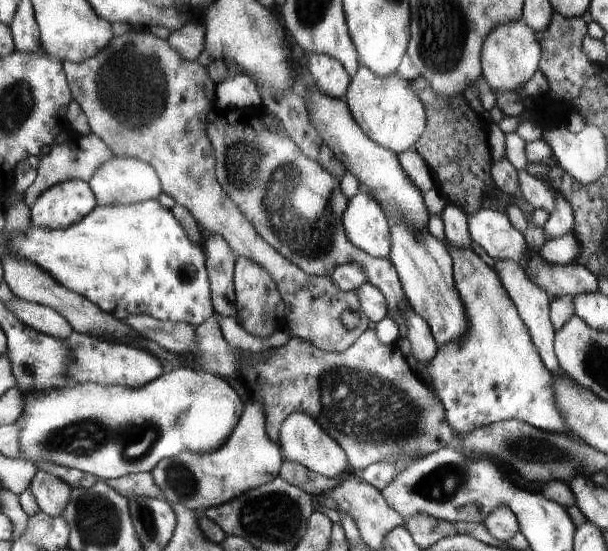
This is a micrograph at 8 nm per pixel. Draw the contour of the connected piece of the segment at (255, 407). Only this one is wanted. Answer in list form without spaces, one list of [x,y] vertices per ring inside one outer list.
[[[251,399],[244,407],[239,426],[223,447],[208,453],[180,452],[161,459],[154,469],[154,480],[170,505],[179,503],[202,513],[205,509],[225,503],[245,491],[271,483],[284,466],[283,450],[267,433],[267,417],[257,400]]]

